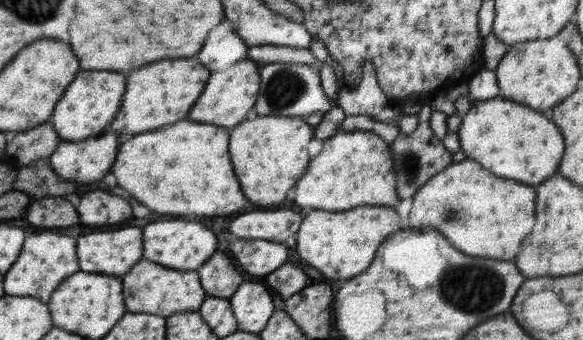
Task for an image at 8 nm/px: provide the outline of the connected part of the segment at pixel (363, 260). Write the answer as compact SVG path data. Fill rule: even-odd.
M357 206L339 213L311 211L297 235L299 253L303 261L311 263L311 267L315 267L325 277L349 279L371 263L379 243L393 231L401 233L401 221L395 209L389 207Z

